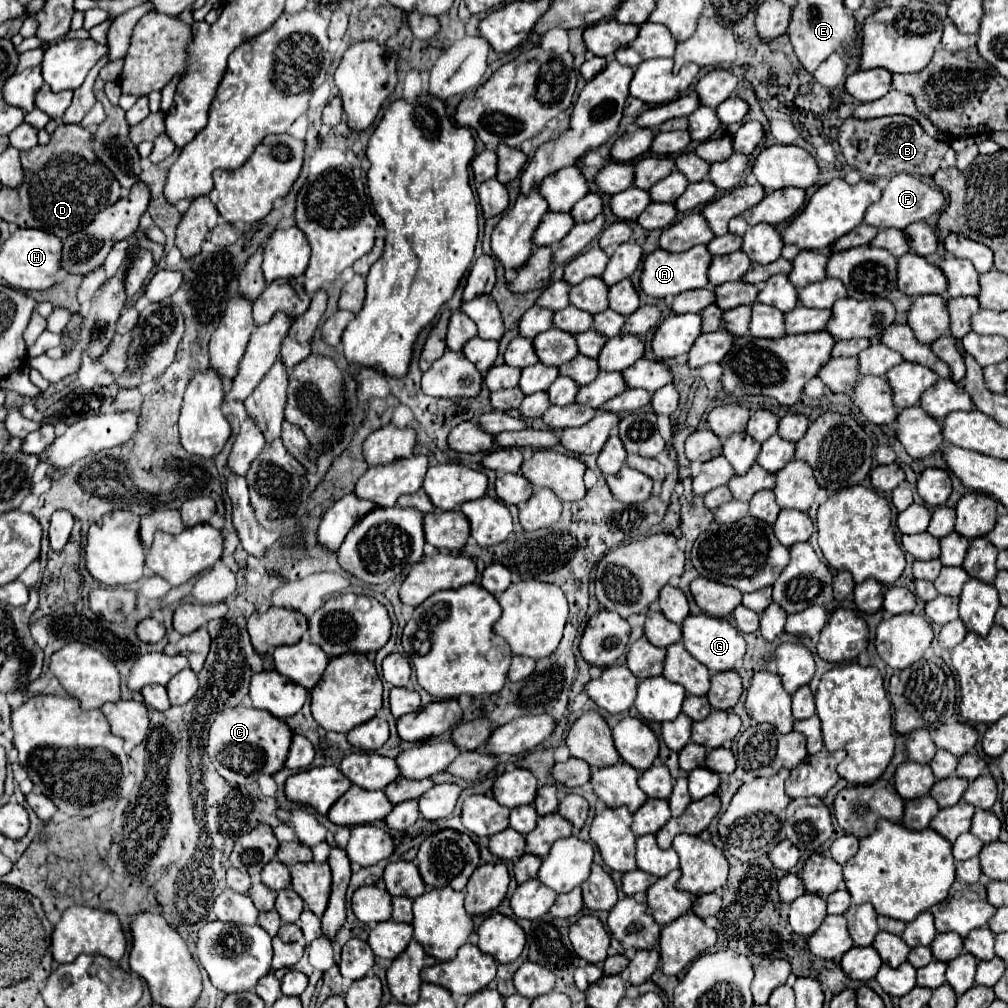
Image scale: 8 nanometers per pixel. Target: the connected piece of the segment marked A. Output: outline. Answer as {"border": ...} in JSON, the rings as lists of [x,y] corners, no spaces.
{"border":[[[695,245],[693,249],[685,251],[685,253],[669,253],[665,249],[657,249],[651,255],[645,257],[643,263],[643,275],[641,275],[641,289],[649,295],[649,297],[675,297],[683,291],[691,291],[691,289],[701,289],[709,285],[709,265],[711,265],[713,255],[709,253],[707,245]]]}

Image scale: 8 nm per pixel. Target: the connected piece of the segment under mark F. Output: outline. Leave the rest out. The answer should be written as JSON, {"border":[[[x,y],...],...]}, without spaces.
{"border":[[[899,173],[899,175],[895,175],[895,177],[889,181],[887,189],[883,191],[881,201],[873,203],[873,205],[867,209],[867,213],[865,213],[865,223],[867,223],[867,225],[873,225],[873,227],[879,227],[879,229],[881,229],[881,227],[905,229],[907,225],[911,225],[911,223],[915,223],[915,221],[923,221],[923,219],[931,217],[933,213],[943,211],[943,207],[945,207],[945,195],[943,195],[939,189],[927,185],[925,181],[921,181],[921,179],[913,177],[913,175]]]}

